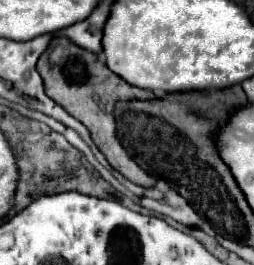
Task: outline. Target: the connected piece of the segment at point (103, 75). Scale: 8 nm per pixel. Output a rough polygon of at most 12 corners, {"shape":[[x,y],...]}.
{"shape":[[54,37],[46,95],[88,127],[116,171],[156,185],[116,139],[116,101],[156,99],[94,53]]}

